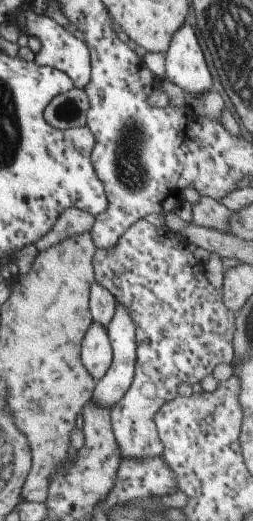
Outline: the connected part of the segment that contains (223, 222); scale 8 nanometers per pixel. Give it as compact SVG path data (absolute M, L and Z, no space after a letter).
M204 197L198 205L192 208L192 215L192 224L230 234L229 223L232 212L224 204Z

